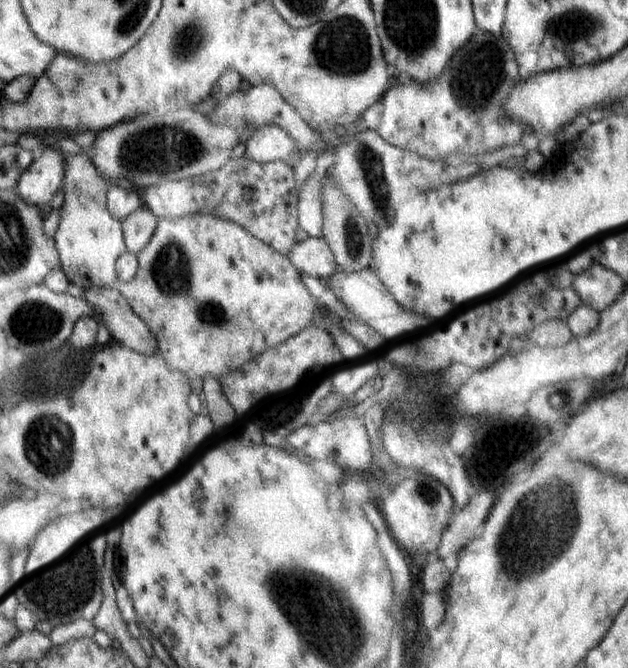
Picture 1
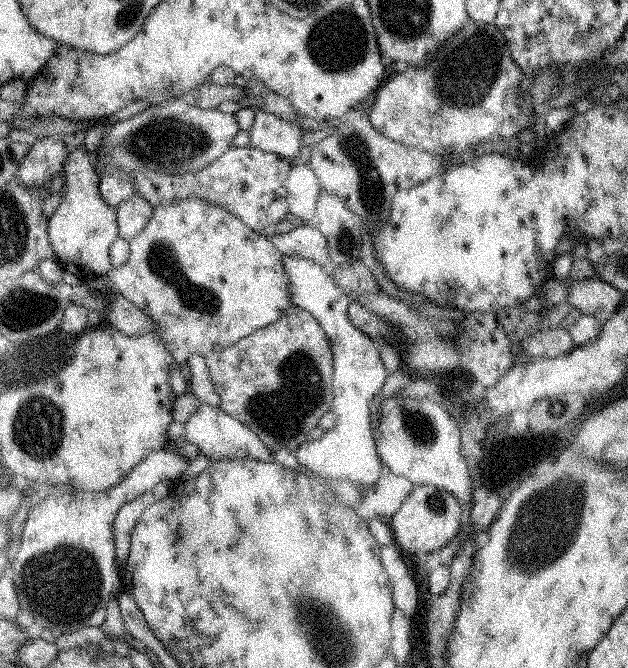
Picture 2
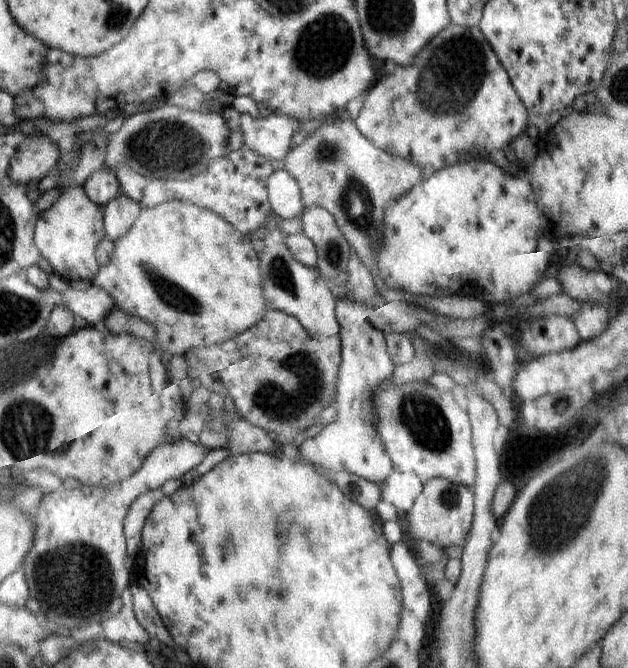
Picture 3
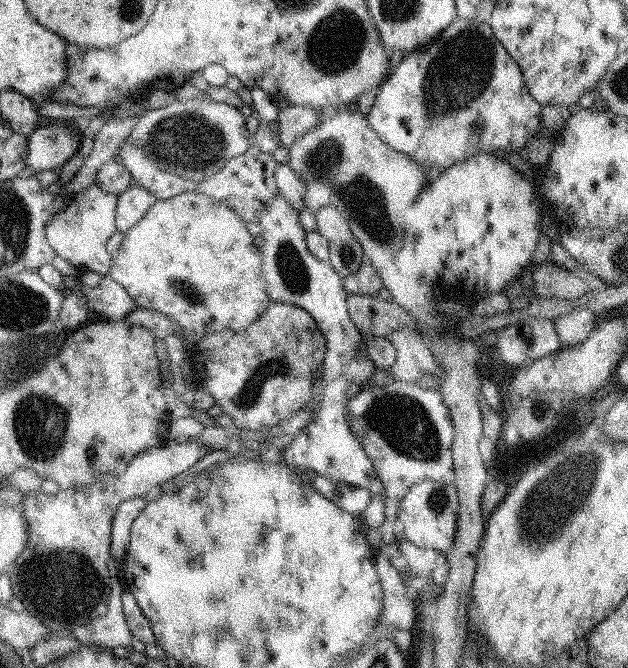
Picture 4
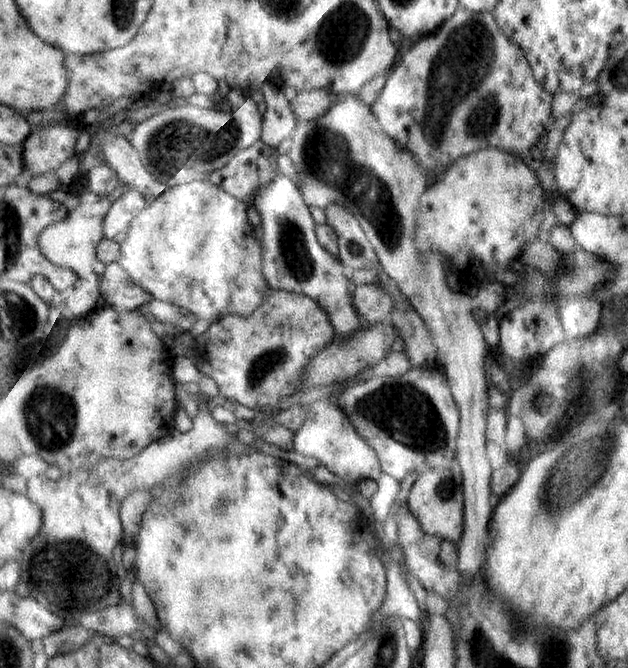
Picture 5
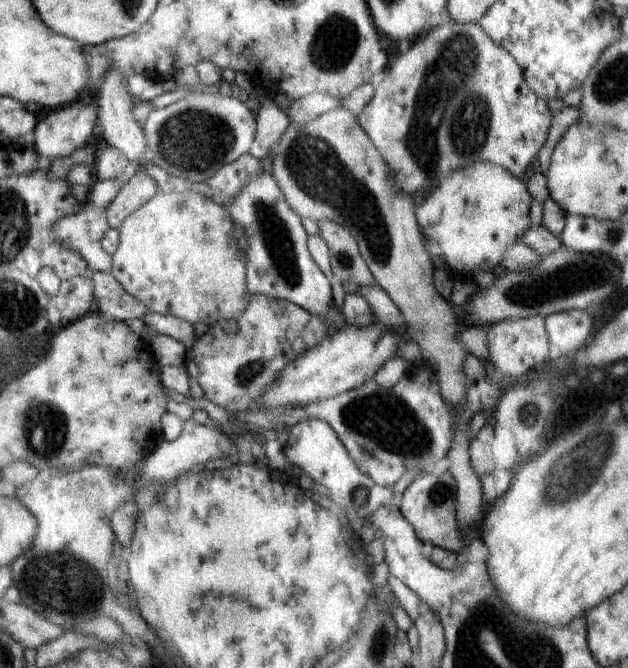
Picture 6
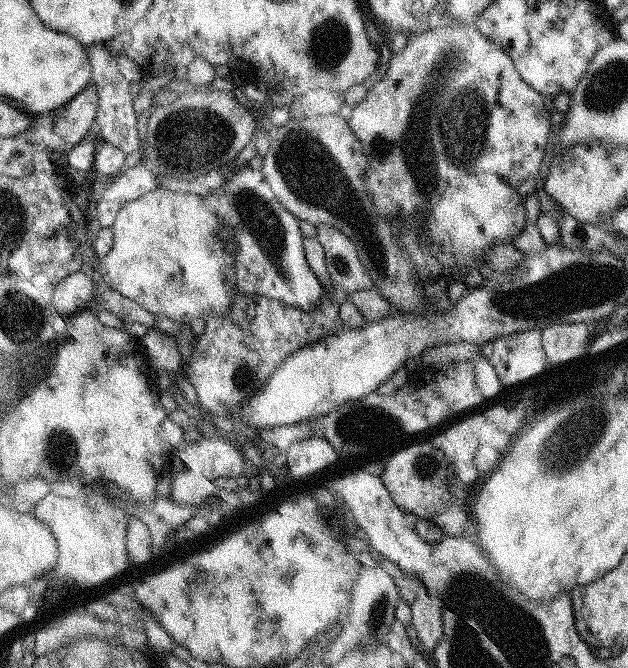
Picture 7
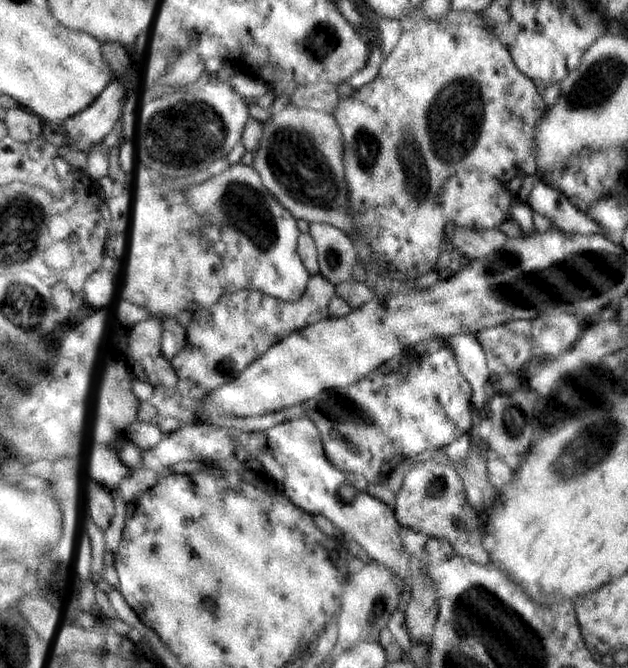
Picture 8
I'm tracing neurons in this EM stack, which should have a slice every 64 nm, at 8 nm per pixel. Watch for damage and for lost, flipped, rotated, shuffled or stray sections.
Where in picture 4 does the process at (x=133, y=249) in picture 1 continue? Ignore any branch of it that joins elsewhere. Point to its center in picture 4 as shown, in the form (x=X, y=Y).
(x=131, y=207)

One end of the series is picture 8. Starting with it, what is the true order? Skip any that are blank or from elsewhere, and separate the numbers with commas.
8, 7, 6, 5, 4, 3, 2, 1

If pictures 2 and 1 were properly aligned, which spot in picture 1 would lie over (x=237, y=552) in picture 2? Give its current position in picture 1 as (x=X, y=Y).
(x=227, y=535)

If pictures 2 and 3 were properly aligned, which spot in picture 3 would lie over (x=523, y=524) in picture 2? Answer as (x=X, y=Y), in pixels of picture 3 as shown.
(x=536, y=519)

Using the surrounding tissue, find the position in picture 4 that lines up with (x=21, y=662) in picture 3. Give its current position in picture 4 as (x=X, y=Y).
(x=8, y=667)

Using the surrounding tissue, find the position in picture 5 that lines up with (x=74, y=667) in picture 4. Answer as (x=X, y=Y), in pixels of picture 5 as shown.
(x=82, y=657)

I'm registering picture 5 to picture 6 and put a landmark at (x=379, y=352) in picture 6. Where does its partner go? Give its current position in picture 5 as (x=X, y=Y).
(x=387, y=342)

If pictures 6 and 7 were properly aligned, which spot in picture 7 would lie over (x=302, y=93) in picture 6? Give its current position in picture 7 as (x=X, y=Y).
(x=299, y=95)

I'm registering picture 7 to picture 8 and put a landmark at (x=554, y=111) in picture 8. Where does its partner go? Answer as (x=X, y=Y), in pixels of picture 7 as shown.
(x=557, y=118)

